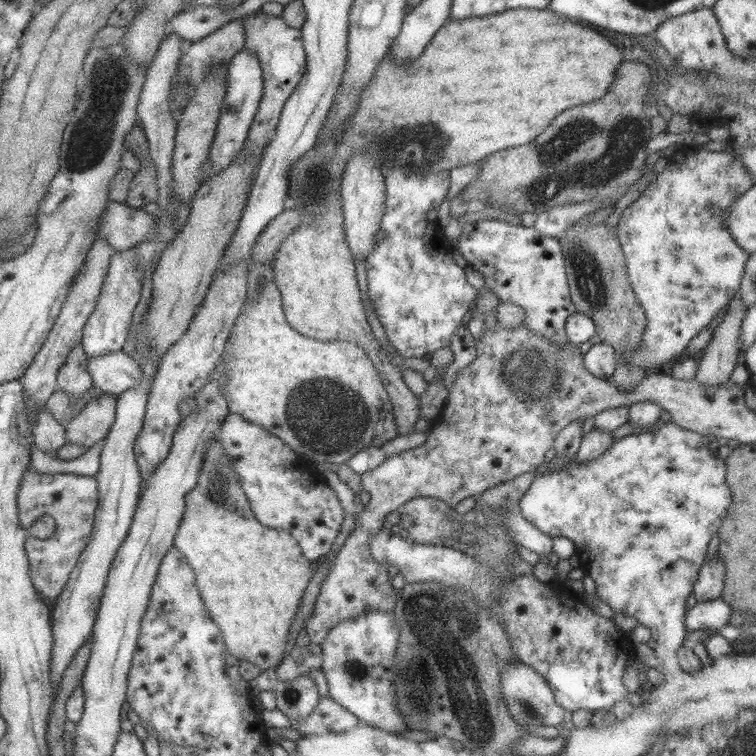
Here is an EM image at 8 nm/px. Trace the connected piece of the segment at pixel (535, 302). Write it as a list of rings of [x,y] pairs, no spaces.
[[[499,219],[477,220],[464,224],[461,228],[457,249],[467,264],[481,274],[484,286],[495,293],[499,303],[511,303],[523,309],[523,327],[527,327],[535,335],[541,335],[546,340],[558,344],[560,348],[569,344],[563,327],[566,318],[573,314],[576,308],[570,298],[563,253],[555,237],[544,237],[532,226],[515,225]]]

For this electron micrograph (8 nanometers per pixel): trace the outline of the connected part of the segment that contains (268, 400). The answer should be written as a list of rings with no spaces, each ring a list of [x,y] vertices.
[[[263,279],[259,284],[259,292],[255,296],[253,302],[244,304],[239,312],[239,316],[233,322],[233,328],[229,336],[227,336],[226,345],[224,346],[224,354],[219,362],[226,362],[225,385],[222,387],[223,395],[227,400],[228,413],[237,414],[239,417],[253,424],[263,427],[271,434],[279,437],[291,450],[295,451],[297,456],[307,460],[308,463],[324,463],[331,462],[333,464],[343,464],[347,462],[349,456],[353,456],[361,448],[380,447],[383,443],[391,440],[397,435],[397,427],[395,427],[395,418],[392,405],[388,400],[387,393],[381,385],[378,373],[375,371],[373,364],[368,360],[366,353],[363,352],[358,345],[350,341],[317,341],[309,339],[299,334],[294,328],[291,328],[285,320],[283,309],[281,308],[281,299],[277,287],[269,280]]]

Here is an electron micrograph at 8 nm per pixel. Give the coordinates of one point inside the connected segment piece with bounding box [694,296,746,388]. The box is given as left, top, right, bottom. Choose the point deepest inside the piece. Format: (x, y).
(722, 353)

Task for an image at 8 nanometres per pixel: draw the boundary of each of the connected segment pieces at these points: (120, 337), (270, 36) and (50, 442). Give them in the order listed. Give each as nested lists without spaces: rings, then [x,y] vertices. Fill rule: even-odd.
[[[129,247],[113,253],[111,264],[107,267],[101,293],[97,295],[95,308],[87,317],[82,328],[80,348],[87,358],[98,358],[111,352],[120,351],[127,341],[127,330],[133,318],[133,308],[137,304],[142,287],[141,273],[135,267],[135,249]]]
[[[257,10],[253,14],[241,16],[241,21],[243,21],[243,49],[255,51],[259,67],[262,70],[264,88],[242,149],[247,157],[247,163],[255,165],[260,161],[263,148],[269,143],[276,130],[285,100],[303,76],[305,51],[299,29],[287,26],[280,16],[268,17],[261,10]]]
[[[45,408],[38,413],[31,436],[35,446],[52,457],[55,456],[53,452],[66,443],[64,424],[55,421]]]

